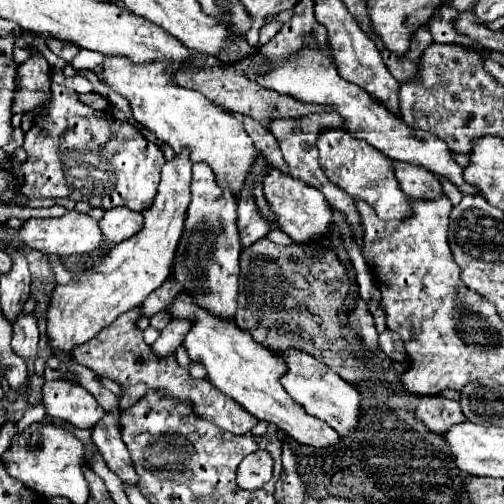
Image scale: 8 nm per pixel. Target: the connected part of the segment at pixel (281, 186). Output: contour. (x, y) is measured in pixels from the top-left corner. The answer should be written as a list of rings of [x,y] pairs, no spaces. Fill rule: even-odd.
[[[270,168],[264,176],[264,196],[270,206],[270,212],[274,214],[276,226],[286,232],[290,238],[302,244],[310,244],[310,240],[326,234],[332,226],[332,214],[326,198],[322,198],[322,192],[318,192],[314,186],[306,184],[304,180],[298,180],[290,174],[284,174],[278,168]]]

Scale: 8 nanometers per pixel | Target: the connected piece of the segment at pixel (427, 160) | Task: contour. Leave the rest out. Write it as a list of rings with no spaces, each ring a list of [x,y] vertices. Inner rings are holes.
[[[304,48],[296,54],[292,54],[284,64],[272,64],[272,70],[264,76],[254,76],[254,68],[250,70],[250,78],[256,82],[262,82],[264,88],[272,88],[280,94],[290,94],[298,98],[300,102],[314,102],[314,104],[332,104],[338,114],[346,120],[346,130],[354,134],[360,140],[366,140],[370,146],[378,148],[382,154],[386,154],[392,160],[402,160],[410,164],[424,166],[426,170],[446,176],[452,184],[460,188],[464,194],[474,194],[474,186],[466,184],[462,180],[462,168],[454,162],[450,156],[450,148],[440,140],[434,138],[434,134],[426,130],[414,130],[406,126],[398,116],[390,114],[382,104],[378,104],[370,94],[366,94],[360,86],[354,86],[352,82],[346,82],[340,78],[338,70],[334,68],[334,62],[330,60],[330,54]]]

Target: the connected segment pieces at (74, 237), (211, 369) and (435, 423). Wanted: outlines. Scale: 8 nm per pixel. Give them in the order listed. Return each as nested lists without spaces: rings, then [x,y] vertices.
[[[70,210],[62,218],[30,218],[30,220],[26,220],[24,226],[20,228],[16,242],[30,246],[44,254],[70,256],[70,254],[84,254],[84,252],[96,250],[104,242],[104,234],[98,228],[96,218],[92,218],[88,214],[80,214],[76,210]]]
[[[174,298],[170,306],[166,306],[166,314],[170,320],[188,320],[192,324],[184,340],[184,348],[190,360],[200,362],[208,372],[208,380],[226,396],[244,406],[252,416],[276,424],[290,438],[306,446],[322,448],[338,442],[340,436],[336,430],[326,426],[326,422],[310,416],[298,402],[290,398],[290,394],[280,384],[280,376],[286,372],[284,362],[276,358],[276,354],[266,346],[254,342],[248,332],[240,330],[234,322],[222,322],[222,318],[214,318],[212,314],[206,314],[206,310],[198,310],[194,302],[182,298]]]
[[[422,396],[414,414],[420,422],[426,424],[428,430],[438,434],[446,432],[452,424],[466,420],[460,410],[460,404],[444,396]]]

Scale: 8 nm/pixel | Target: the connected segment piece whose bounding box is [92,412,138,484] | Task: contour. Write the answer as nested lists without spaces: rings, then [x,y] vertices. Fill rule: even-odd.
[[[106,412],[100,422],[92,428],[92,440],[102,452],[108,468],[120,476],[124,482],[138,482],[138,476],[134,474],[134,466],[130,462],[130,452],[126,450],[126,444],[122,442],[122,426],[118,420],[118,414]]]

